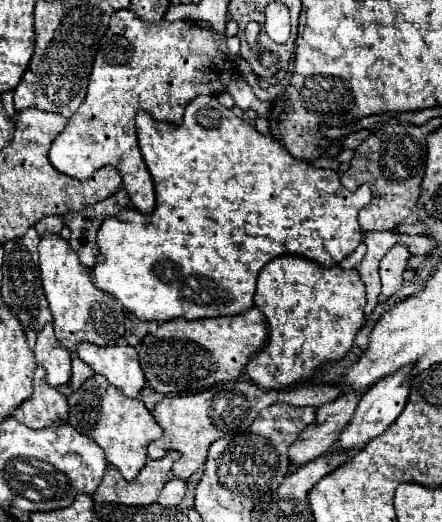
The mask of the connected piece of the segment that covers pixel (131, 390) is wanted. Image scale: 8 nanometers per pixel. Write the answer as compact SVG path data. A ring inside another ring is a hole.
M84 342L78 346L76 354L96 372L108 378L108 382L120 388L128 398L138 398L146 384L144 372L138 364L138 354L132 346L112 346L100 348Z

